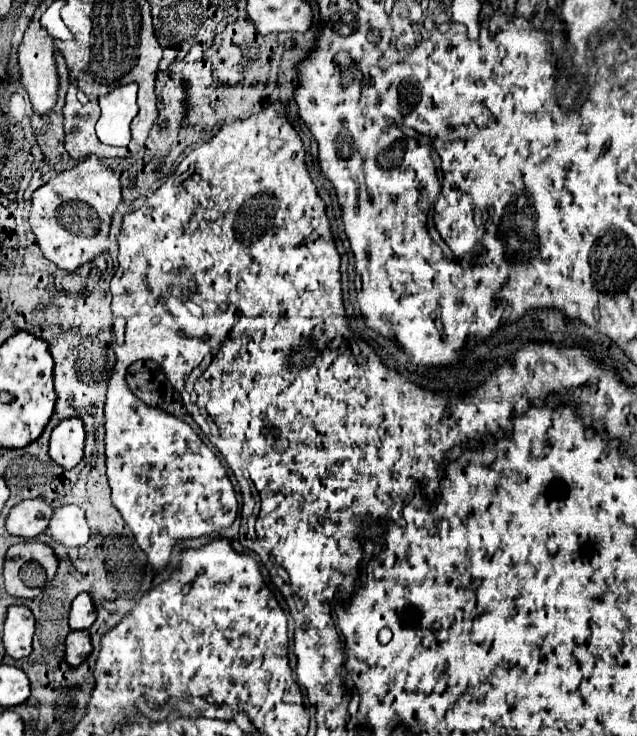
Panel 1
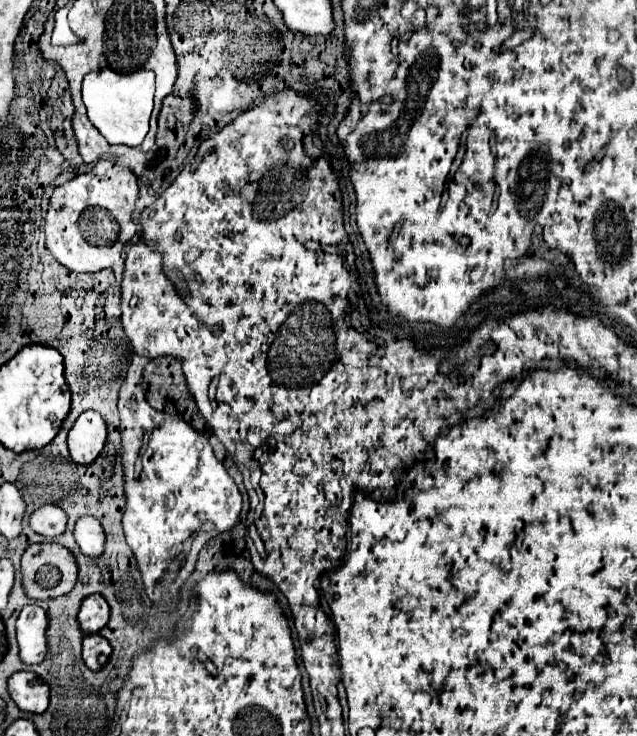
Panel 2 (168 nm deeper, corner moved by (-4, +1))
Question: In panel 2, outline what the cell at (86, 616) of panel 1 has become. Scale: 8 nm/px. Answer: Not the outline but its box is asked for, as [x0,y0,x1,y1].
[79,595,109,633]

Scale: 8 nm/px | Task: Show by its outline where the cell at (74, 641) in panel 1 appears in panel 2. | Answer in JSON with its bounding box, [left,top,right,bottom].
[83,635,111,671]

